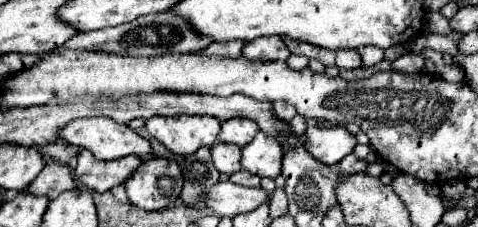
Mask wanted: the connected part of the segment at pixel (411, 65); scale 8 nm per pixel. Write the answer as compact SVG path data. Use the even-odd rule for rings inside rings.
M408 53L396 59L392 63L392 69L411 74L421 72L424 65L425 59L420 54Z

